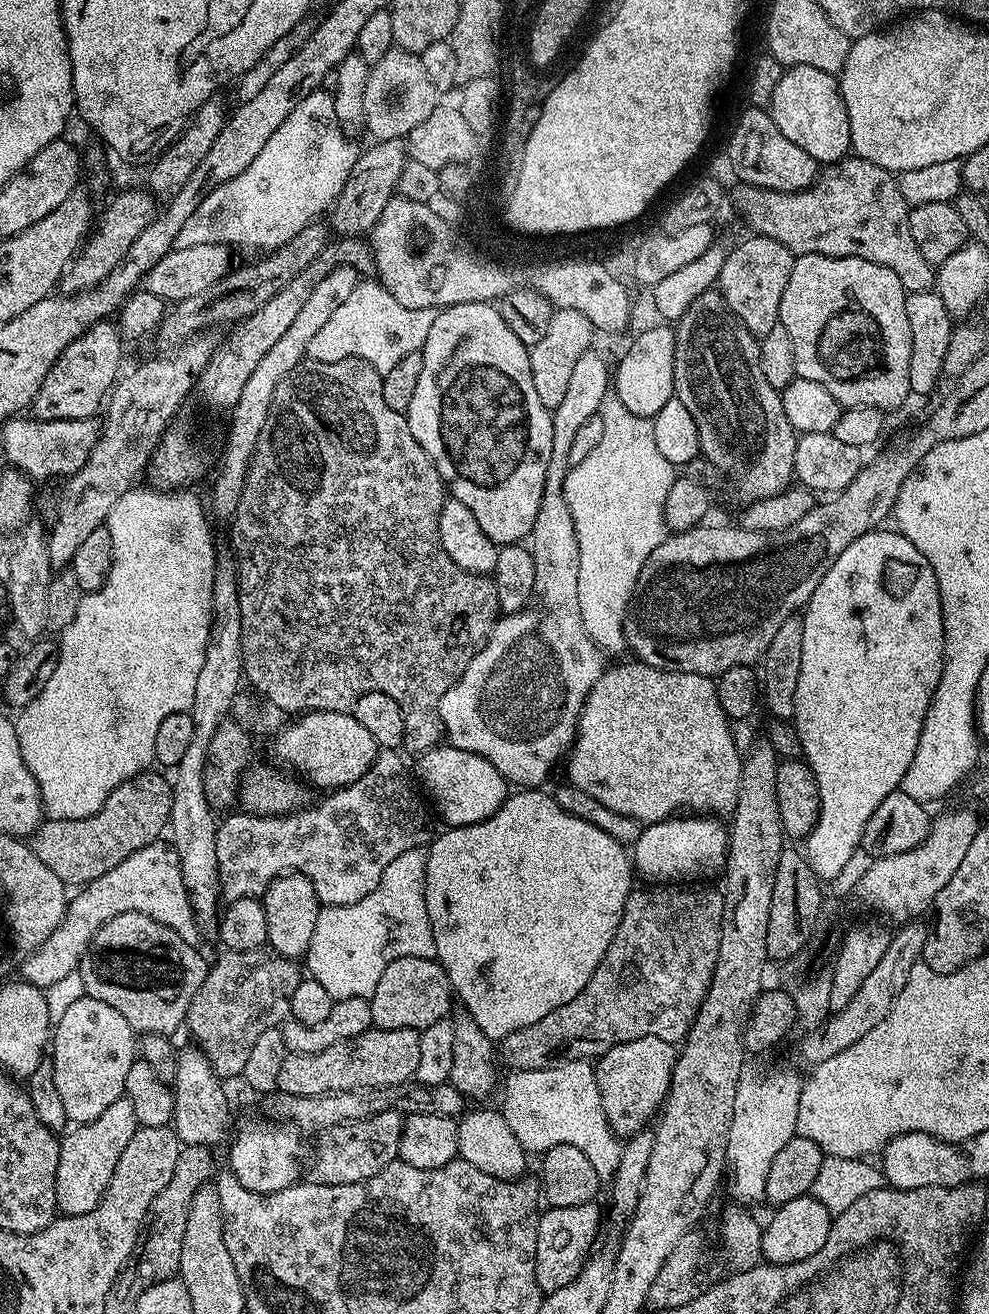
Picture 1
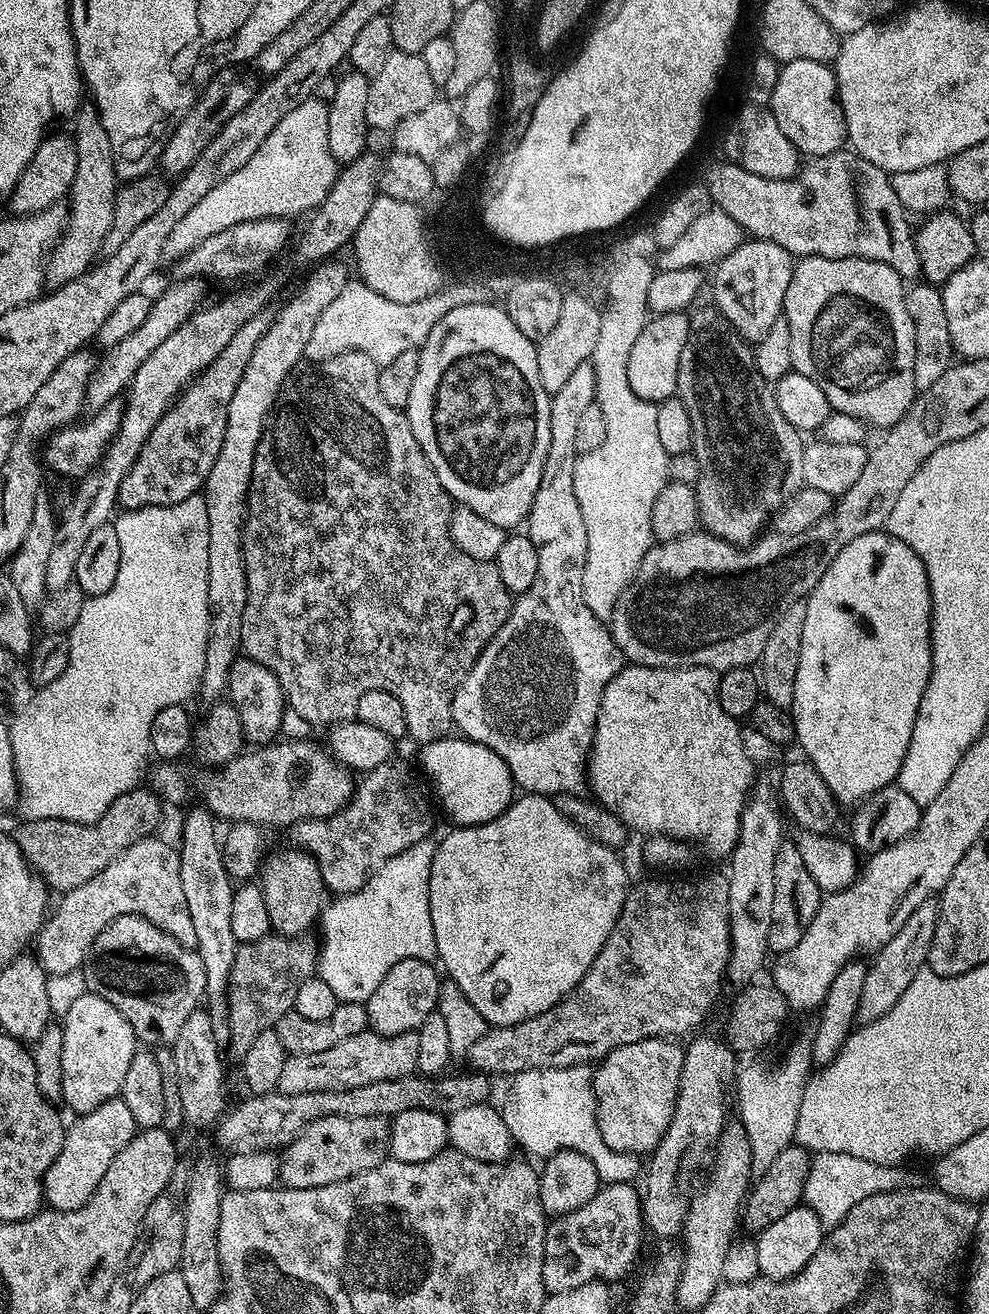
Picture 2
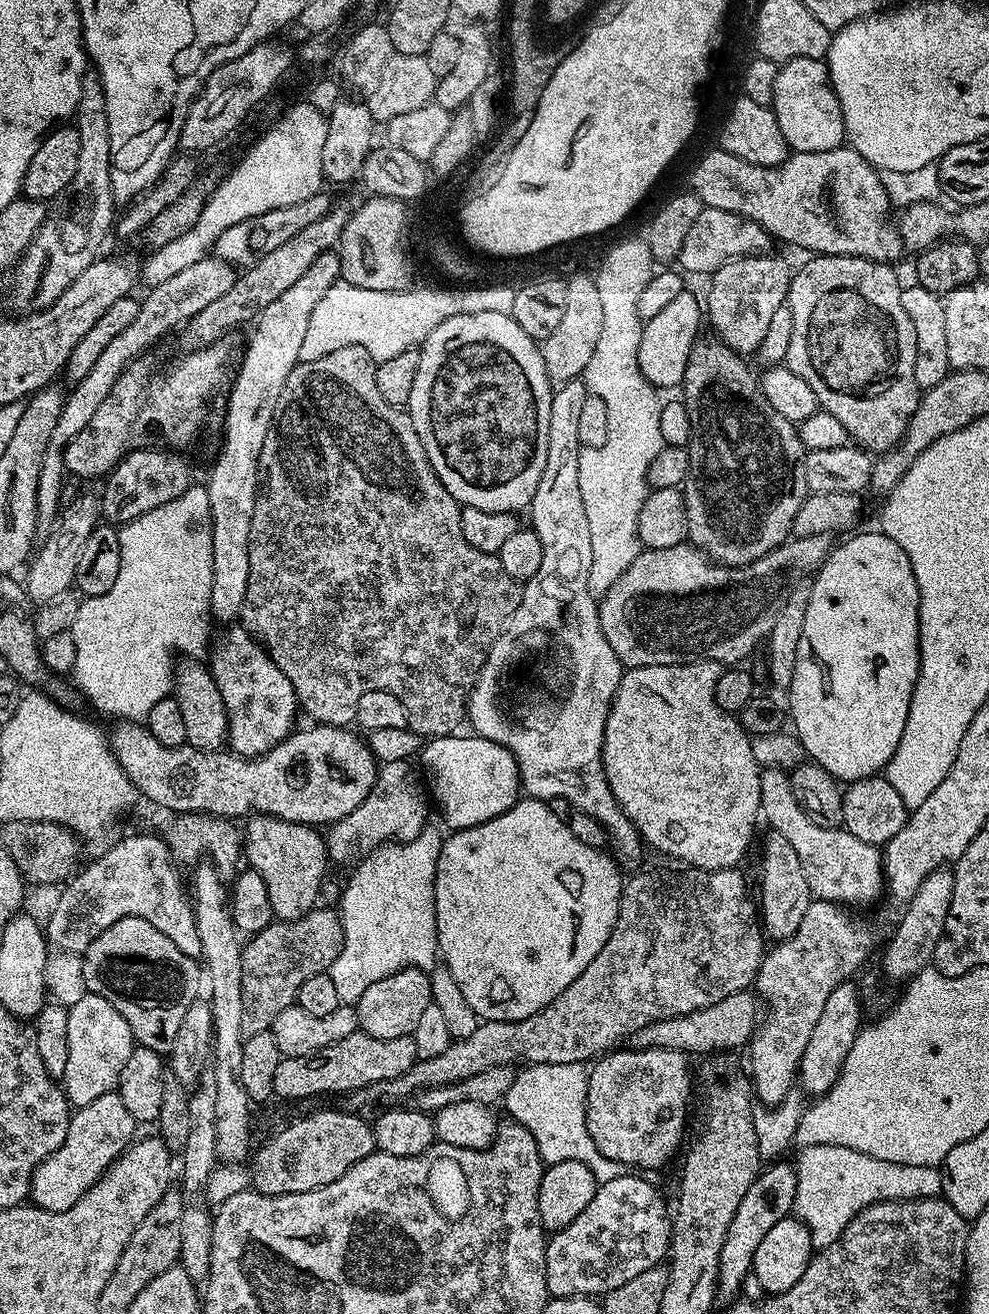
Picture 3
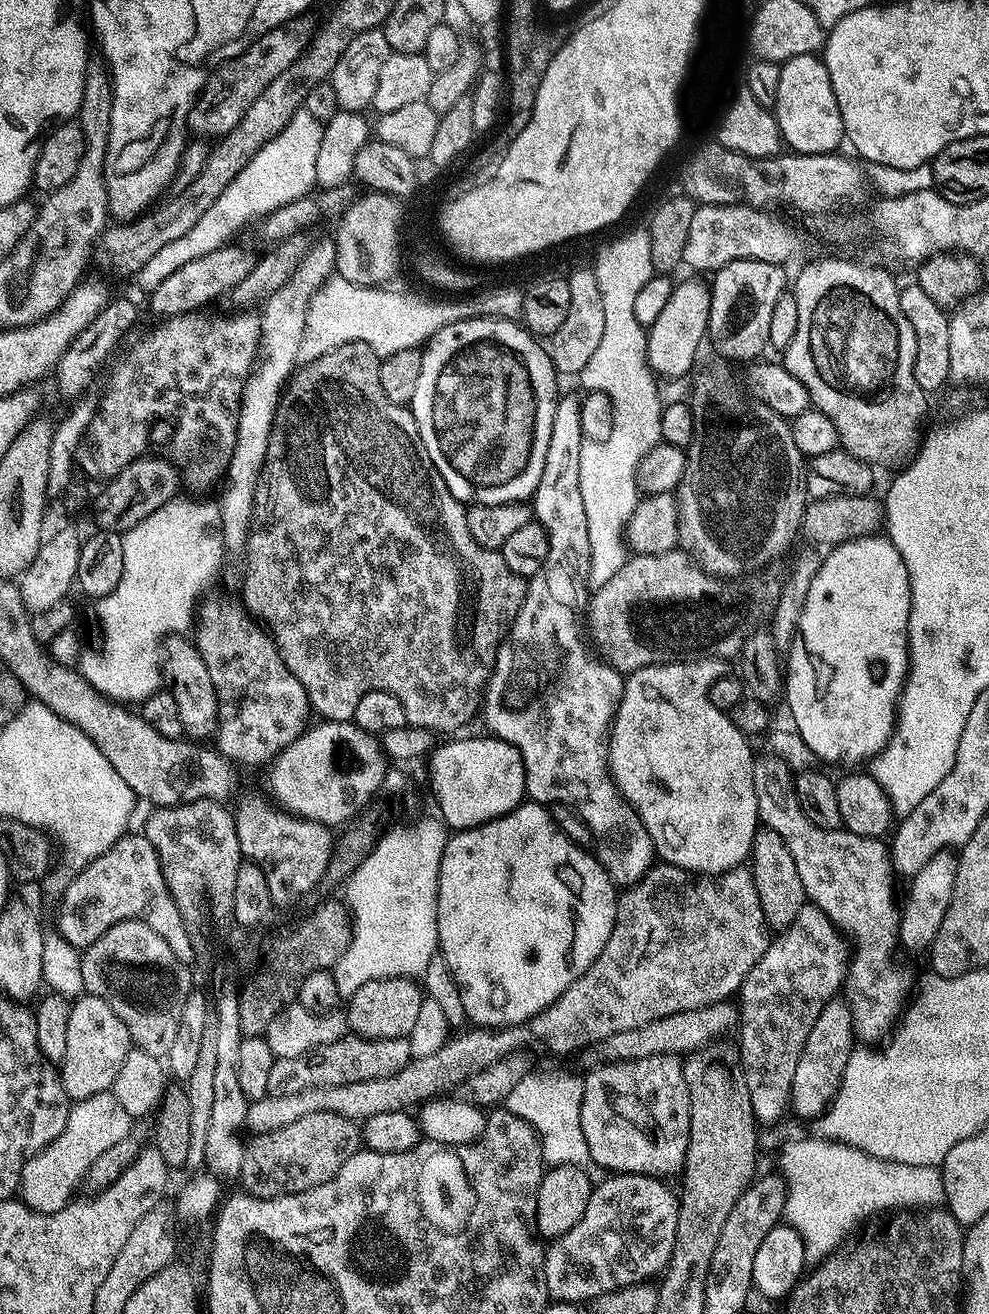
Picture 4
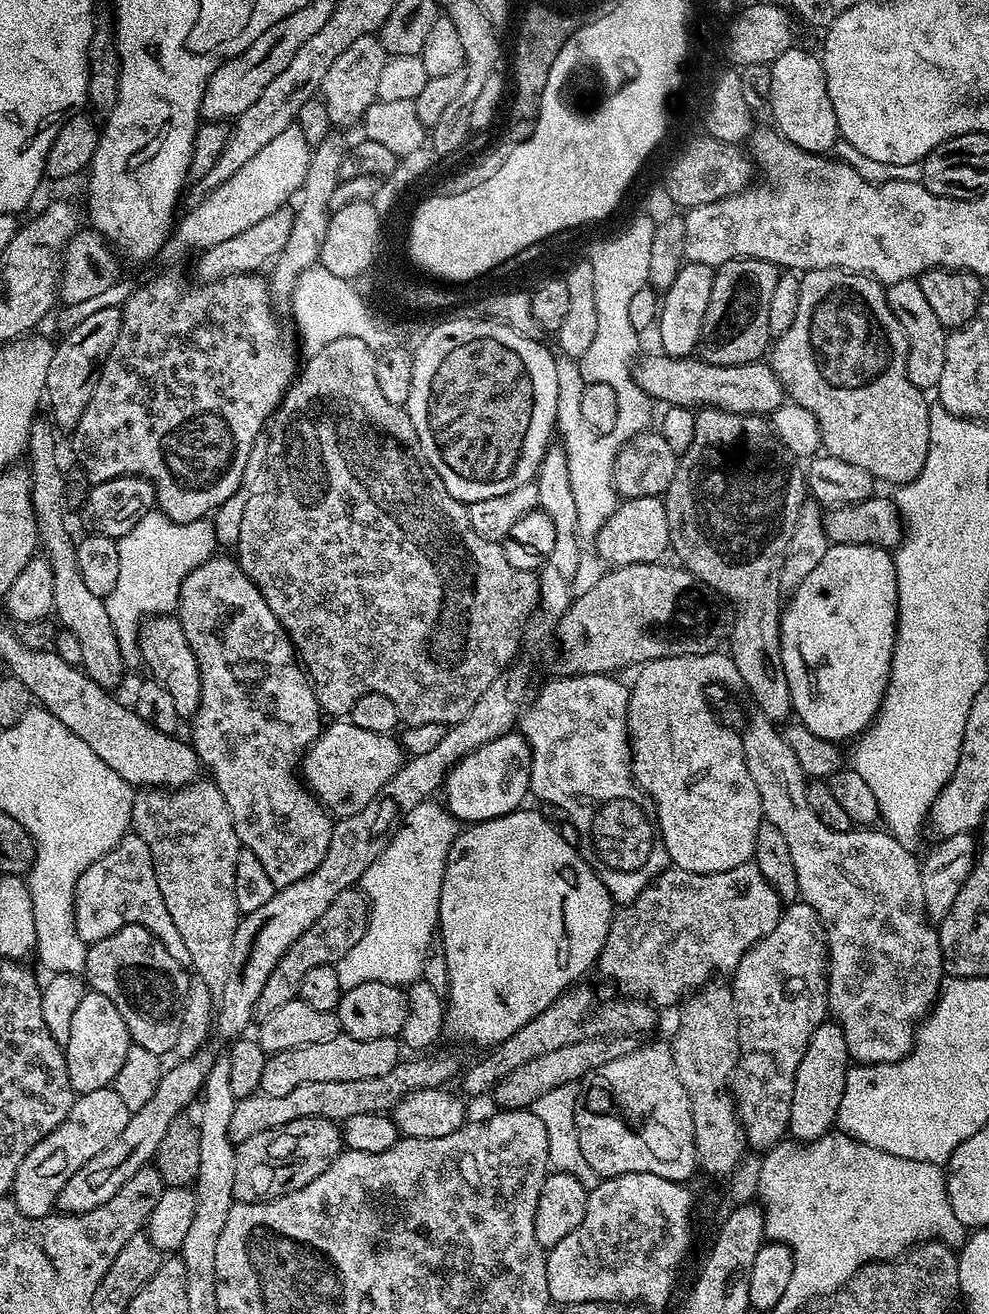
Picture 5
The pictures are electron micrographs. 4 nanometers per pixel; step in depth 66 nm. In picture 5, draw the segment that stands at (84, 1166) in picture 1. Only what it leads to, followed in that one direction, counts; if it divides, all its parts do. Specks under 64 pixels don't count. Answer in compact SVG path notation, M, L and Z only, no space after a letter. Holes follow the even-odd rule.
M115 1087L79 1093L63 1122L53 1132L42 1137L29 1150L26 1158L22 1158L22 1166L18 1166L18 1174L14 1174L10 1193L18 1210L29 1218L49 1215L56 1208L56 1199L58 1194L62 1194L62 1186L70 1182L70 1174L86 1166L94 1154L102 1154L102 1150L106 1150L106 1146L110 1146L110 1142L114 1142L114 1138L126 1130L129 1115Z

